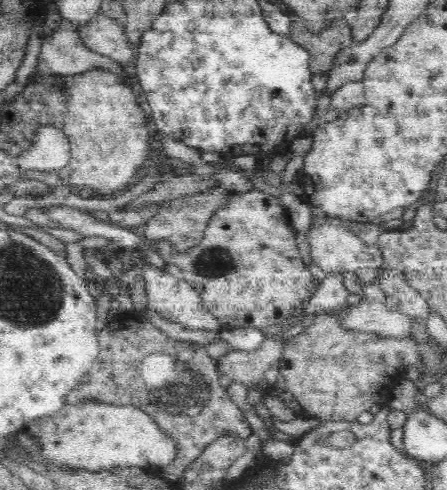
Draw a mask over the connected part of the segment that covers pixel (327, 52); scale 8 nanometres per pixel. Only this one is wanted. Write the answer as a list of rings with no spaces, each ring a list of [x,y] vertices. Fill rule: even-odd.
[[[297,16],[291,18],[291,30],[287,37],[310,53],[309,72],[311,74],[318,72],[320,74],[321,69],[329,69],[338,52],[353,43],[350,26],[335,24],[333,28],[313,32],[307,30],[306,23],[301,22]]]

